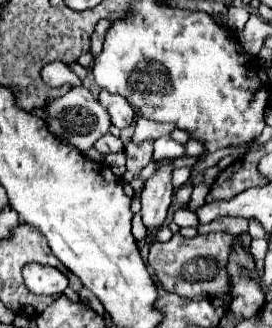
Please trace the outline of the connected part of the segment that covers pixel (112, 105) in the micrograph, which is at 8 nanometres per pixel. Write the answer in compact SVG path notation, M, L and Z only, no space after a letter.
M100 91L98 101L108 109L112 117L112 125L116 125L118 129L126 129L134 123L134 109L126 103L124 97L110 95L108 91Z

